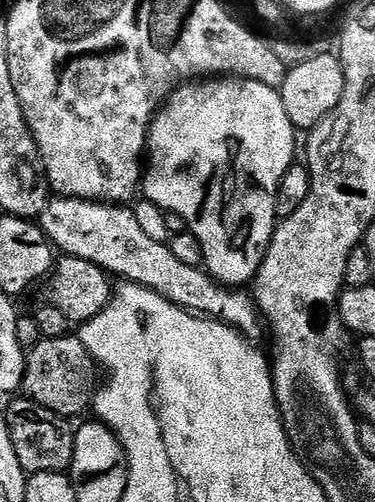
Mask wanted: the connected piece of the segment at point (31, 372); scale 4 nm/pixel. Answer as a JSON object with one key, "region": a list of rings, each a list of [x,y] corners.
{"region":[[[79,335],[41,339],[40,343],[27,353],[24,361],[22,392],[27,399],[62,418],[80,416],[87,408],[89,411],[93,407],[98,391],[96,372],[98,373],[98,365],[86,350],[86,346],[82,346]]]}

